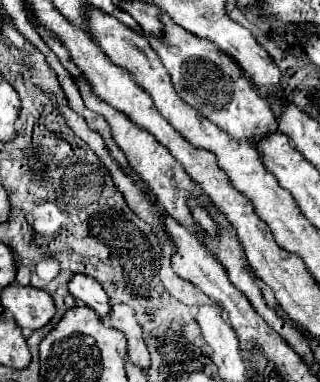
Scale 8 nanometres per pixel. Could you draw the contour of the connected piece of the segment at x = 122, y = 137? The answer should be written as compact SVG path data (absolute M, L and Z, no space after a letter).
M39 28L37 32L39 32L41 38L49 44L49 48L57 54L57 58L59 58L61 64L69 70L69 74L71 74L75 80L79 80L77 86L79 86L79 90L81 90L81 96L83 96L83 100L85 100L85 106L91 108L93 112L105 116L105 120L109 122L109 126L111 126L111 130L113 130L113 140L115 140L115 144L123 150L123 154L127 156L131 168L141 176L141 180L145 180L145 184L149 184L149 190L153 190L153 194L157 196L159 204L167 210L167 214L171 214L175 220L179 220L185 228L197 230L199 226L197 226L197 222L193 220L193 216L191 216L191 212L189 212L187 196L197 196L197 198L201 198L201 188L197 188L197 184L193 184L193 180L185 174L185 170L181 168L181 164L179 164L179 162L167 152L167 148L161 146L147 130L137 128L125 114L121 114L119 110L111 108L107 102L103 102L101 98L97 98L97 96L91 92L91 88L85 84L85 80L81 78L81 74L79 74L77 68L73 66L73 62L71 62L71 58L69 58L69 52L61 46L59 40L53 40L53 34L45 32L43 28Z

